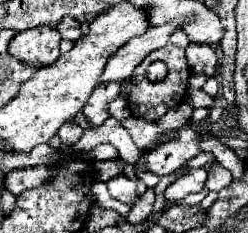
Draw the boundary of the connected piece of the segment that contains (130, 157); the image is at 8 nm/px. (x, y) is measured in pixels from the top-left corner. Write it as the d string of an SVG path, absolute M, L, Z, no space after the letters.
M108 118L98 128L84 130L82 138L72 146L72 152L80 154L80 148L84 152L88 152L88 150L92 150L98 144L112 144L120 152L120 158L126 160L128 164L134 164L140 158L140 152L138 152L138 148L132 142L130 132L118 120L114 120L114 118Z

